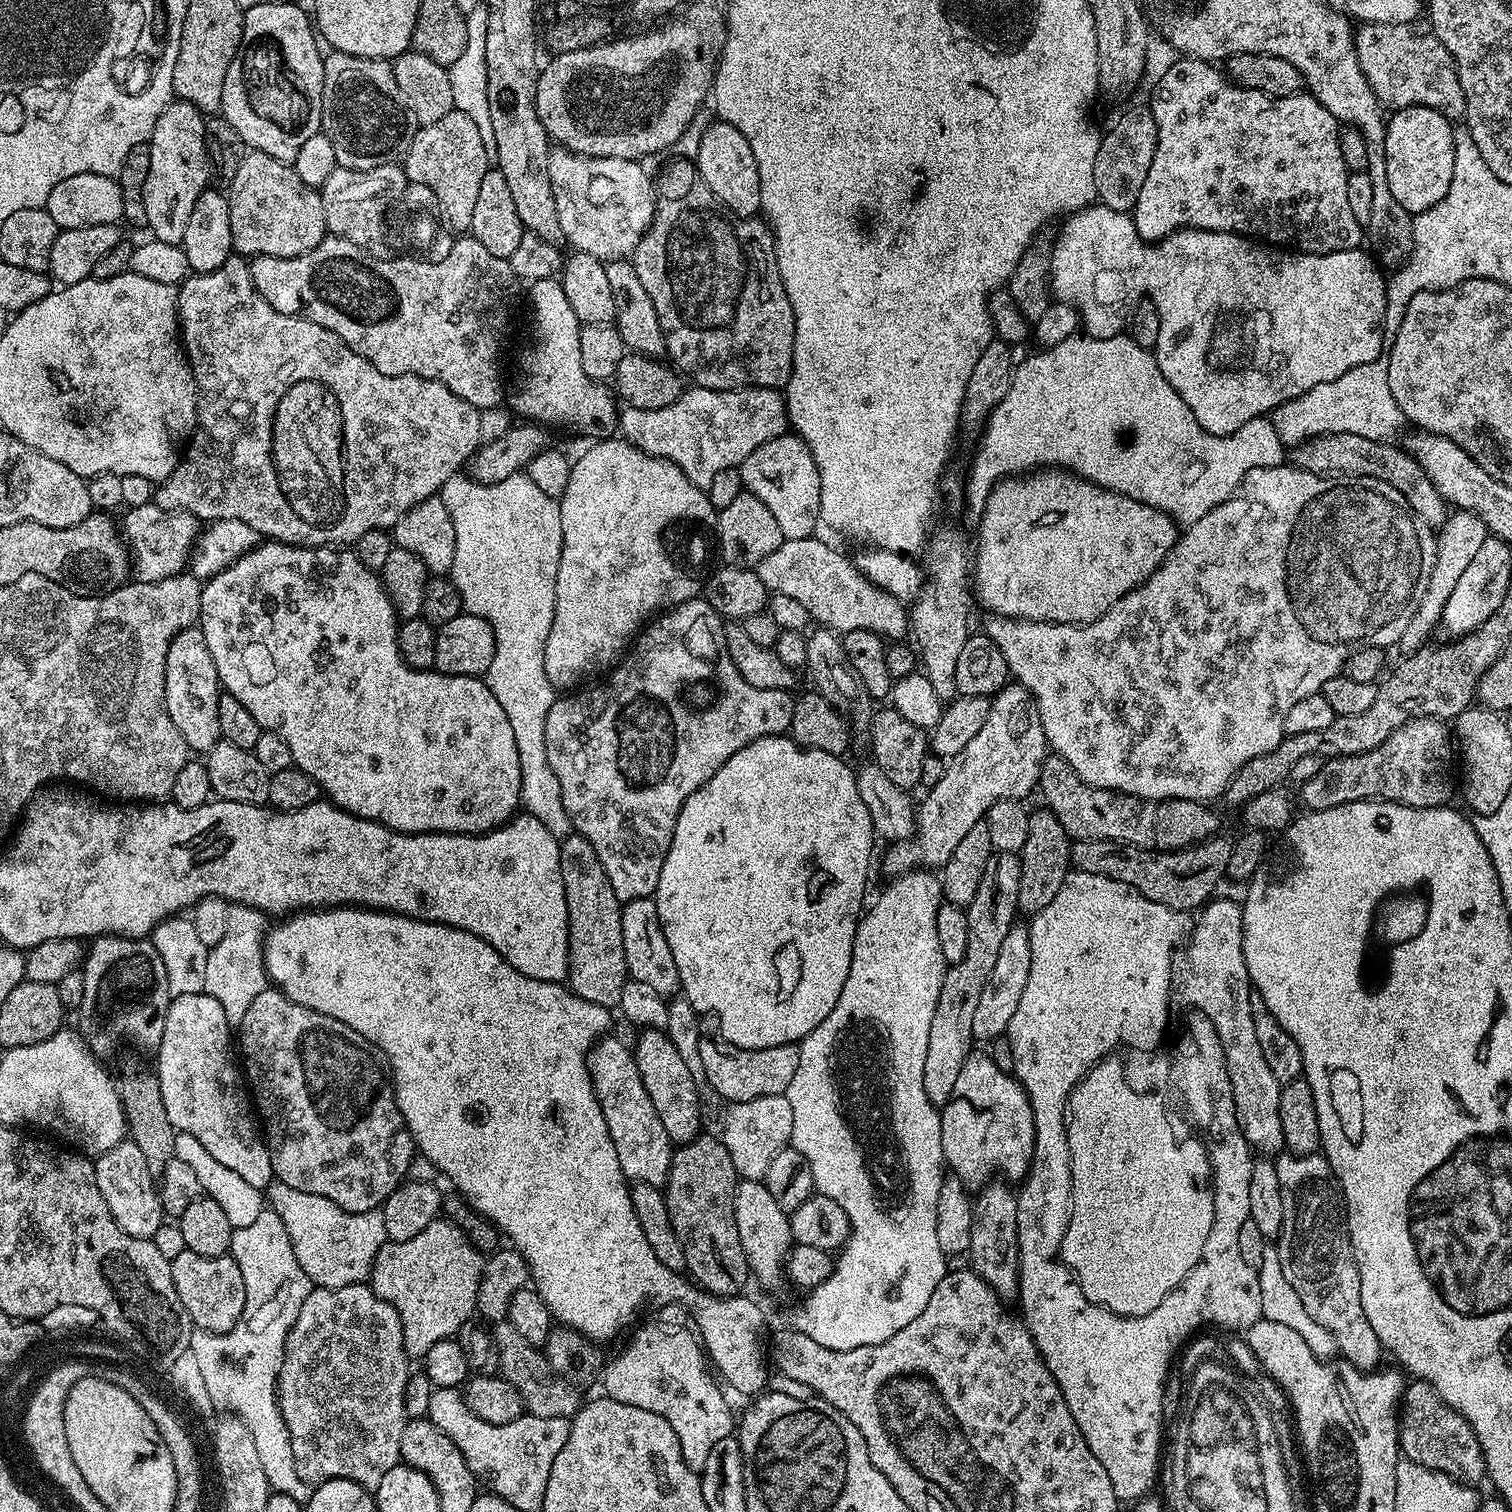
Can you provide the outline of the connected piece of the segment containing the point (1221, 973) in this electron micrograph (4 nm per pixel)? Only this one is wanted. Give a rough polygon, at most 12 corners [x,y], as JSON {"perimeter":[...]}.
{"perimeter":[[1199,909],[1186,982],[1218,1034],[1240,1132],[1253,1153],[1284,1148],[1282,1085],[1250,1014],[1244,910]]}

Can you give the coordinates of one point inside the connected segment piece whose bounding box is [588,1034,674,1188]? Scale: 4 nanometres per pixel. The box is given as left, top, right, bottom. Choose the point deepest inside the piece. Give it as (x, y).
(644, 1151)

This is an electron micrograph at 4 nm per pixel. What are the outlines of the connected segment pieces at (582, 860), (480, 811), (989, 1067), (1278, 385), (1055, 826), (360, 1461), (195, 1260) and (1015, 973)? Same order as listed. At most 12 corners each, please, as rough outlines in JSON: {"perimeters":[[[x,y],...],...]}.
{"perimeters":[[[586,838],[560,841],[567,987],[612,1010],[622,901]],[[355,551],[203,581],[221,689],[342,810],[521,807],[479,676],[411,668]],[[987,1051],[942,1105],[944,1163],[969,1189],[1027,1177],[1032,1104]],[[1099,202],[1050,244],[1085,333],[1160,319],[1212,436],[1385,351],[1386,276]],[[1046,806],[1019,852],[1018,909],[1035,914],[1062,890],[1073,841]],[[367,1283],[313,1287],[276,1401],[298,1478],[401,1463],[410,1357]],[[185,1251],[172,1277],[201,1332],[242,1318],[246,1282],[231,1254]],[[1013,923],[974,1009],[973,1041],[1007,1033],[1030,978],[1028,924]]]}

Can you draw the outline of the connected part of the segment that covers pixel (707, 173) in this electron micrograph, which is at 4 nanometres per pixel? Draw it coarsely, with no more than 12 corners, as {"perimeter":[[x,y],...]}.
{"perimeter":[[715,122],[694,163],[733,216],[760,212],[758,162],[734,126]]}

